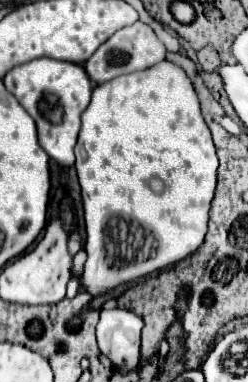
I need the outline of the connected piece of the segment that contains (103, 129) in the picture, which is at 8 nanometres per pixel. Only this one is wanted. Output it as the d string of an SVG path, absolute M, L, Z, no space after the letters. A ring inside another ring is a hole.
M163 60L149 70L125 74L111 82L99 84L93 90L91 104L81 114L81 132L75 146L75 156L75 170L81 184L87 226L87 262L81 282L87 286L91 296L99 296L107 292L107 288L115 288L133 278L175 264L193 254L203 244L207 232L209 206L217 182L217 154L209 126L205 124L205 118L201 114L197 94L187 74L179 66ZM111 214L123 214L123 218L135 218L132 220L143 222L143 226L151 230L157 241L155 255L144 261L125 261L118 265L116 258L109 260L103 232L111 219Z

